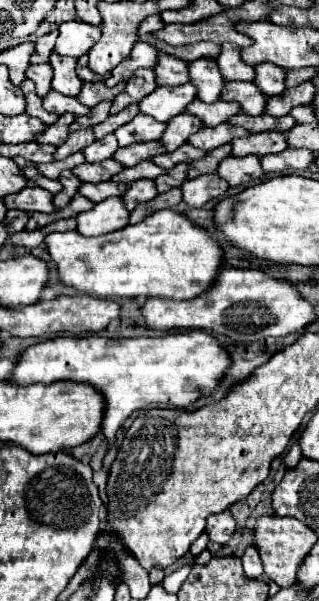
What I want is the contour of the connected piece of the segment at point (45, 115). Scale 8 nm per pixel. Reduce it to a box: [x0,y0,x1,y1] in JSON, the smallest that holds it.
[21,81,57,123]

